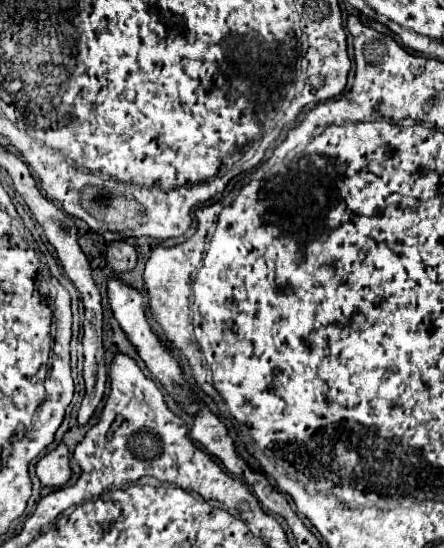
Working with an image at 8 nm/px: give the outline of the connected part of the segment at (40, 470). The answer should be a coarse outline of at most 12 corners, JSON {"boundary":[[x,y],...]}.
{"boundary":[[59,443],[37,461],[43,485],[61,487],[71,477],[69,449]]}

